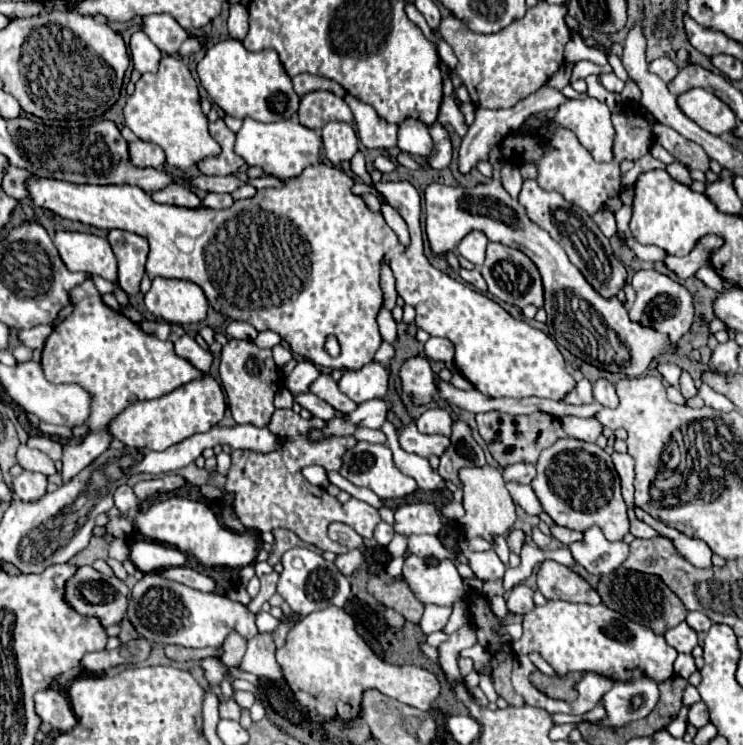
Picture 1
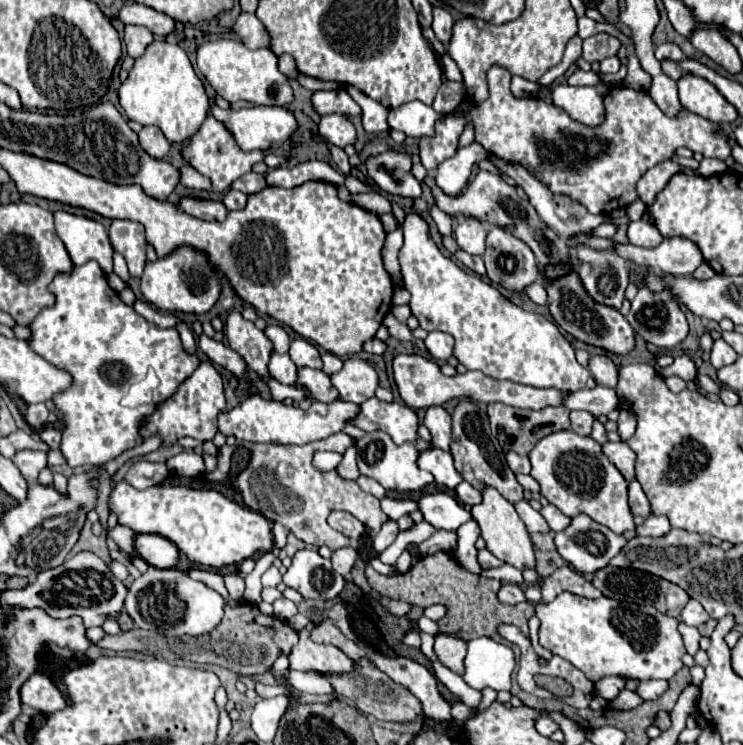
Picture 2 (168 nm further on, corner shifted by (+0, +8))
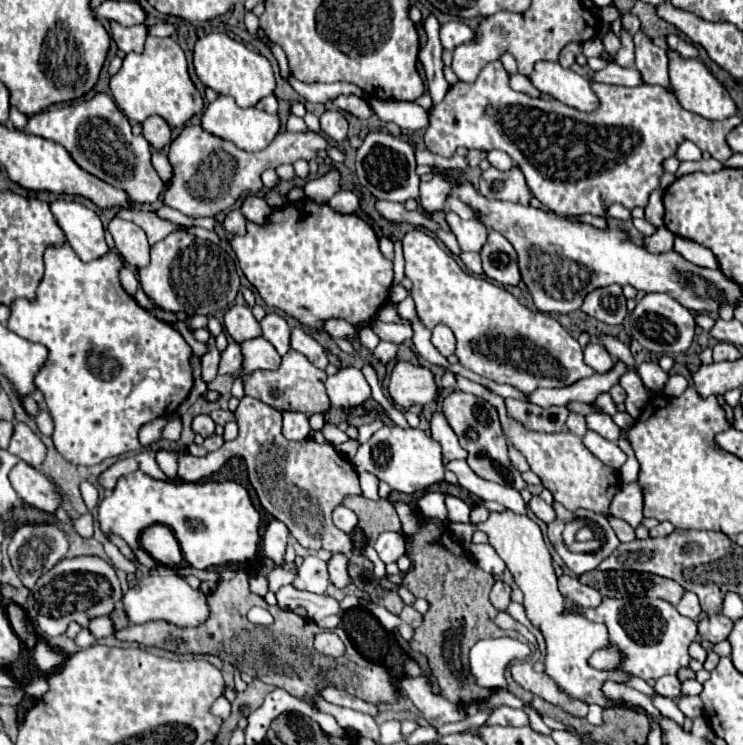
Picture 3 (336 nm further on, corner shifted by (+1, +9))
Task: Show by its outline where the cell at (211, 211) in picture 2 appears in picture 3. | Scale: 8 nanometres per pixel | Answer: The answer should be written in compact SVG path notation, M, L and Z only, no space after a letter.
M238 209L228 211L226 217L224 217L224 221L222 221L224 229L226 229L228 233L236 233L236 235L244 235L244 231L246 231L244 223L246 223L246 219L244 219L244 215L242 215Z

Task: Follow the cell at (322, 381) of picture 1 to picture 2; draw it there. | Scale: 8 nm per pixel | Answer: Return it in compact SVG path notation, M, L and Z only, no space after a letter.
M299 368L297 370L297 384L303 386L305 390L309 390L311 398L315 398L319 402L333 402L339 396L339 392L333 388L329 376L323 370Z

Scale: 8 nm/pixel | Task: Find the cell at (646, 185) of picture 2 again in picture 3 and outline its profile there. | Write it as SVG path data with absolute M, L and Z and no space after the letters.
M660 187L654 189L654 191L650 193L650 201L648 201L646 209L644 209L644 219L646 219L648 223L652 223L654 227L660 227L660 225L662 225L662 217L664 217L662 195L664 195L664 191L662 191Z

